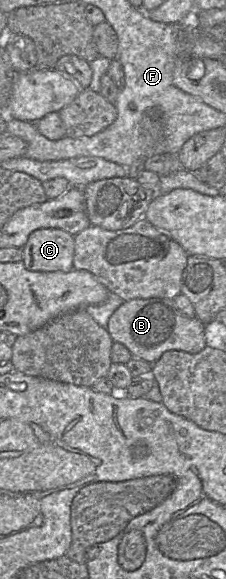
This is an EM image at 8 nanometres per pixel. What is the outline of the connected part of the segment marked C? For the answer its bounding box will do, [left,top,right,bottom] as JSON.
[22,228,74,272]

